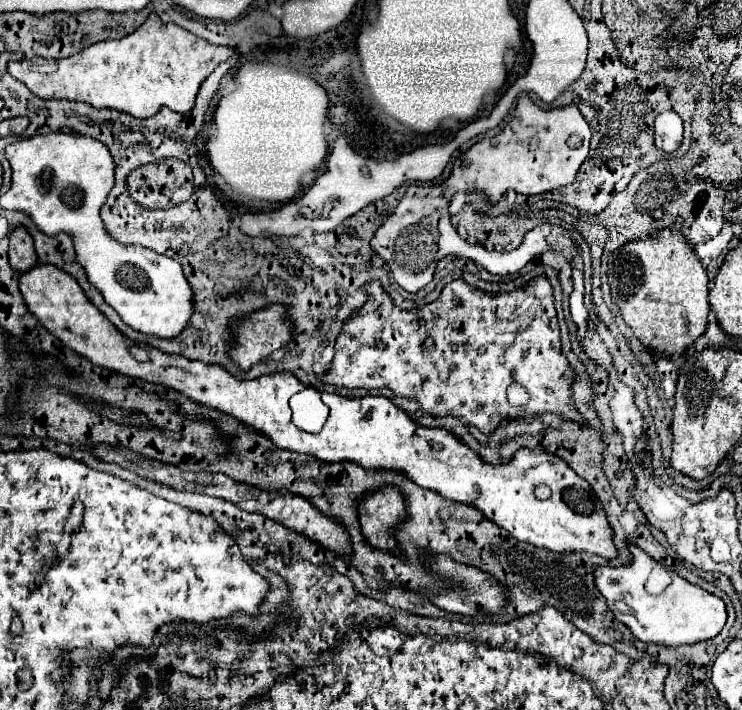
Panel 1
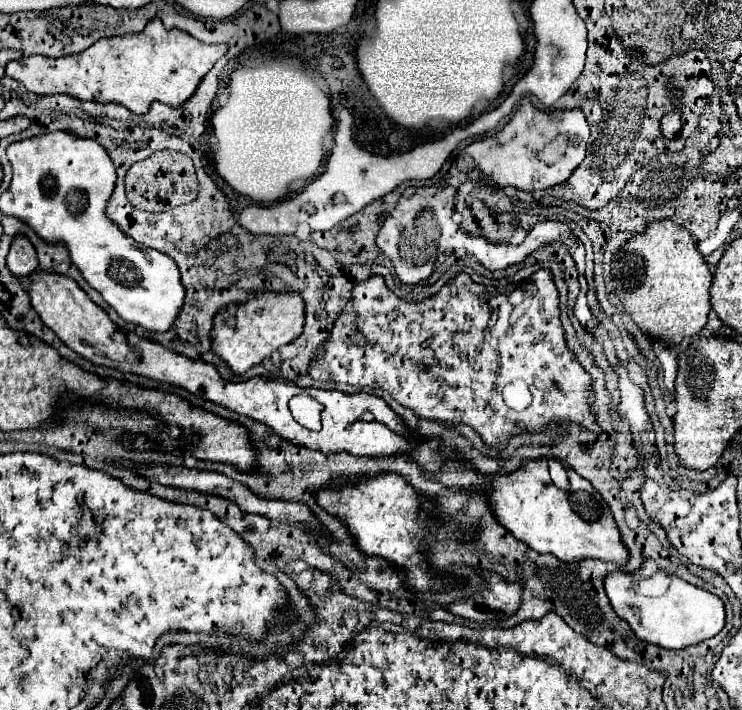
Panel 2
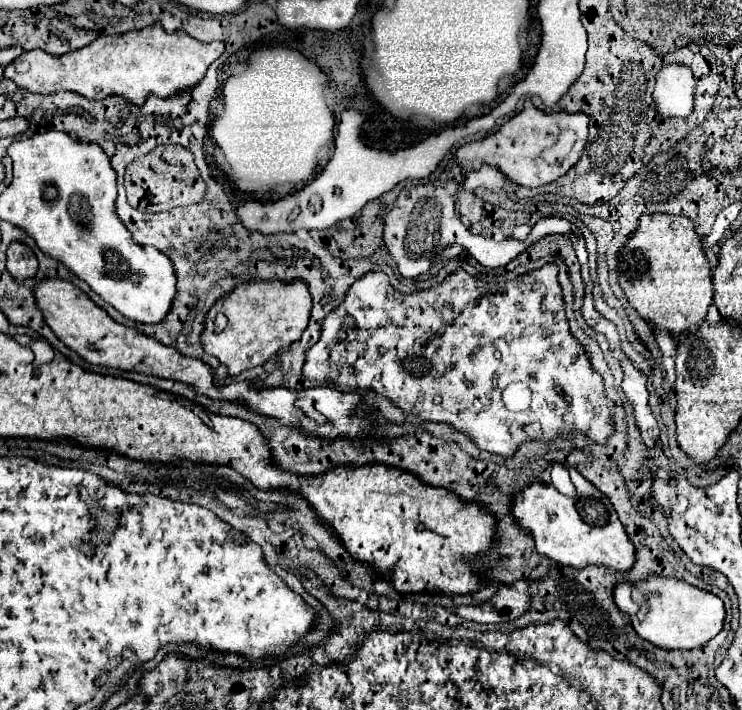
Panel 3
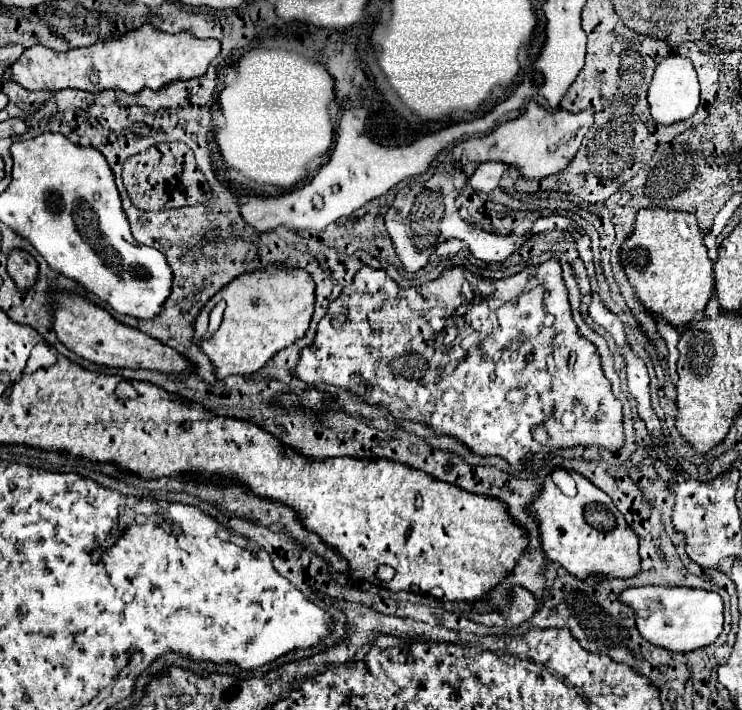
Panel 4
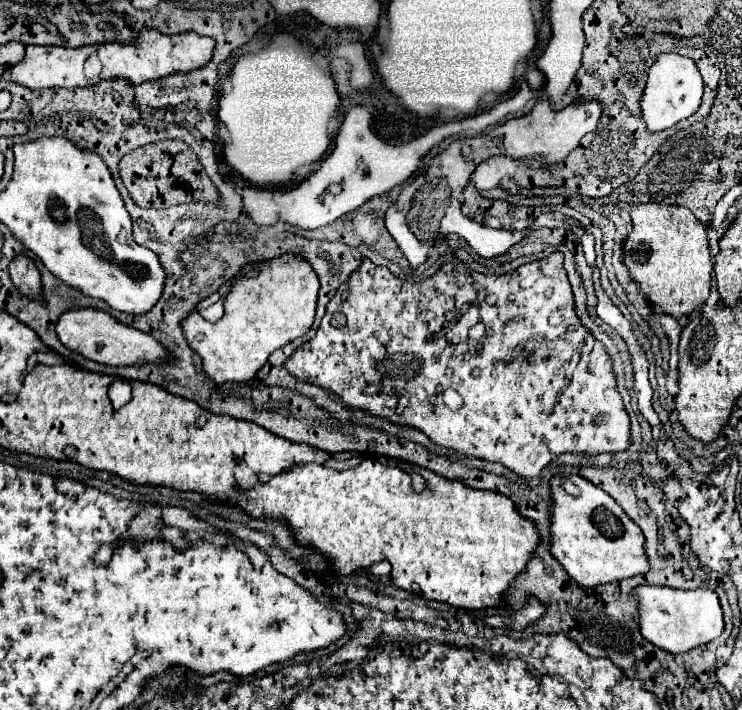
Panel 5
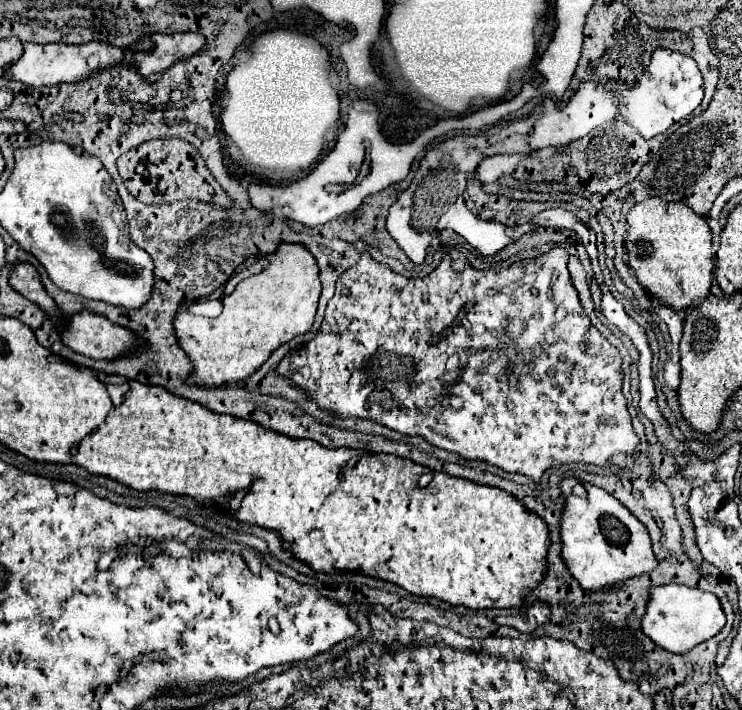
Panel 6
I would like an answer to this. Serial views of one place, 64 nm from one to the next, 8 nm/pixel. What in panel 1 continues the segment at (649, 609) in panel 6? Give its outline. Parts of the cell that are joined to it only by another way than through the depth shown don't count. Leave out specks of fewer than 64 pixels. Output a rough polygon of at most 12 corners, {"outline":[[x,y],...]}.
{"outline":[[628,544],[596,566],[616,620],[640,642],[696,644],[724,628],[718,596]]}

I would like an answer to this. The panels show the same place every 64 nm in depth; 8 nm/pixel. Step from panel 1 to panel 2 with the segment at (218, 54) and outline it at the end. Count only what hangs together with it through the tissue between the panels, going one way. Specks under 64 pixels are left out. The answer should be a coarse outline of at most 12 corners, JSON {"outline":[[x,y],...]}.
{"outline":[[152,18],[6,76],[38,96],[182,108],[228,52]]}

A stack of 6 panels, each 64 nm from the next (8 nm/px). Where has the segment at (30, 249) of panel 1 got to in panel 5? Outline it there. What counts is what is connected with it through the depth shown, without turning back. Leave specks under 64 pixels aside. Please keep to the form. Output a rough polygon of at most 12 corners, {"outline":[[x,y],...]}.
{"outline":[[20,254],[8,270],[20,294],[40,296],[40,272]]}

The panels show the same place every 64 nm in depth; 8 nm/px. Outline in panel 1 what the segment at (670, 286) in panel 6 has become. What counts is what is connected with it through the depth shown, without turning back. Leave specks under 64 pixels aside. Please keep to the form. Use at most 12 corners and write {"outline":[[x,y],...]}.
{"outline":[[682,234],[616,252],[612,302],[644,348],[706,330],[708,274]]}

